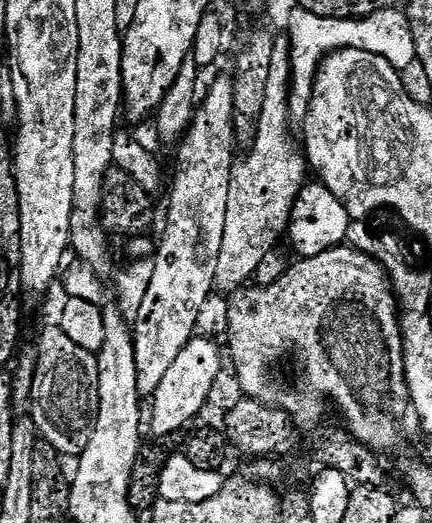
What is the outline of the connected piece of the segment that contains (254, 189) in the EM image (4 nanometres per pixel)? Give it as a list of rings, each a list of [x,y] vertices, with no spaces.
[[[280,33],[273,41],[270,73],[266,82],[266,97],[258,117],[256,136],[247,148],[248,156],[232,169],[229,203],[222,245],[216,258],[215,286],[232,291],[244,284],[265,261],[276,245],[276,238],[289,230],[296,198],[306,184],[306,163],[301,152],[288,136],[288,96],[290,94],[291,49],[287,34]]]

